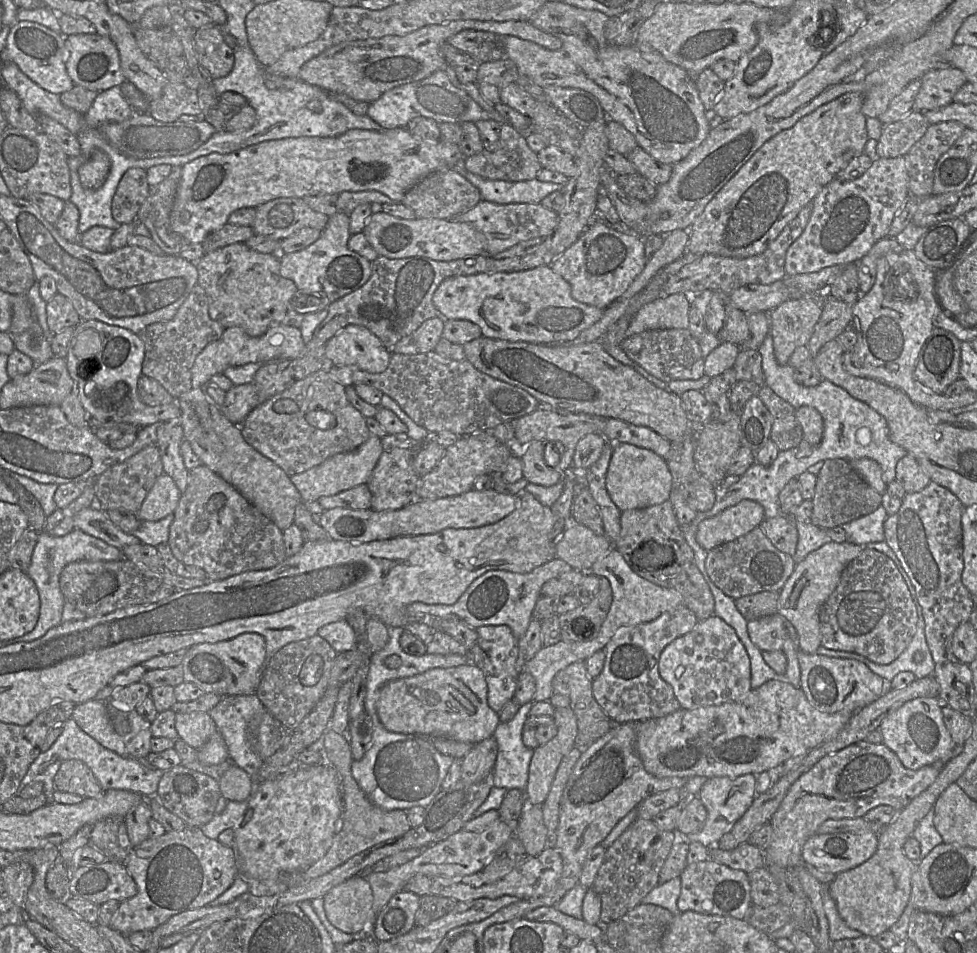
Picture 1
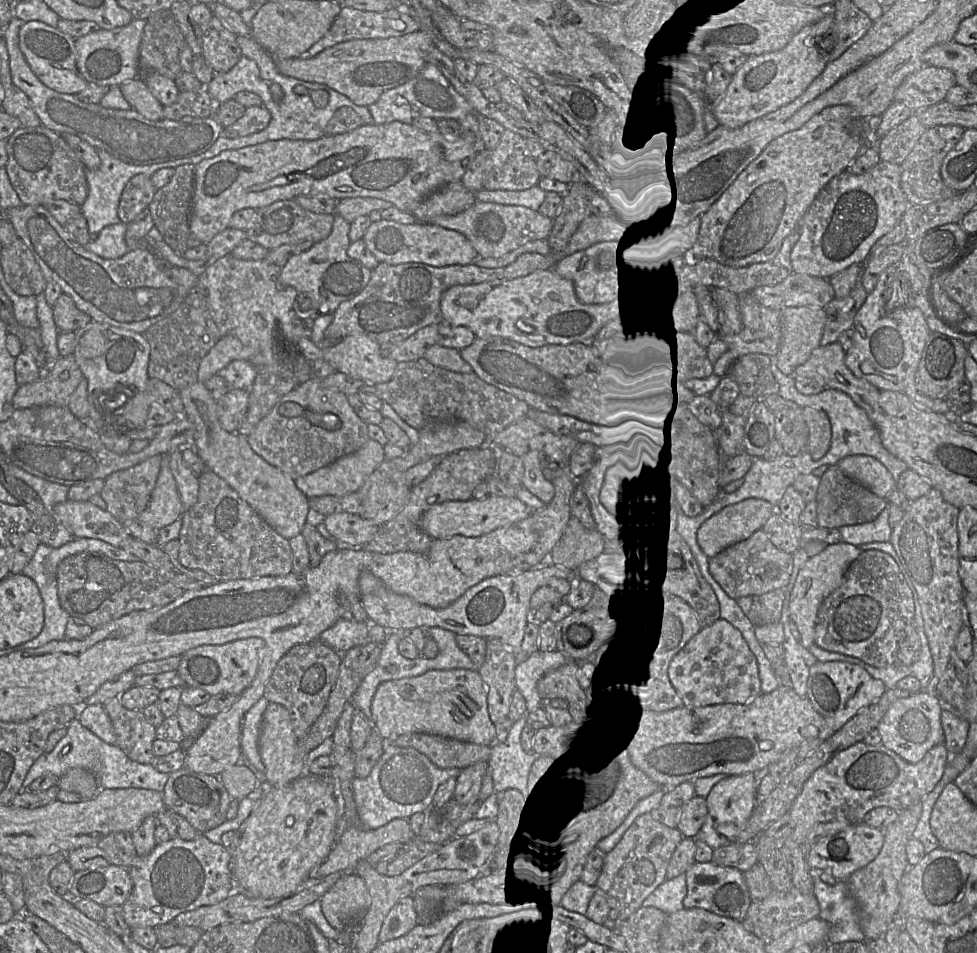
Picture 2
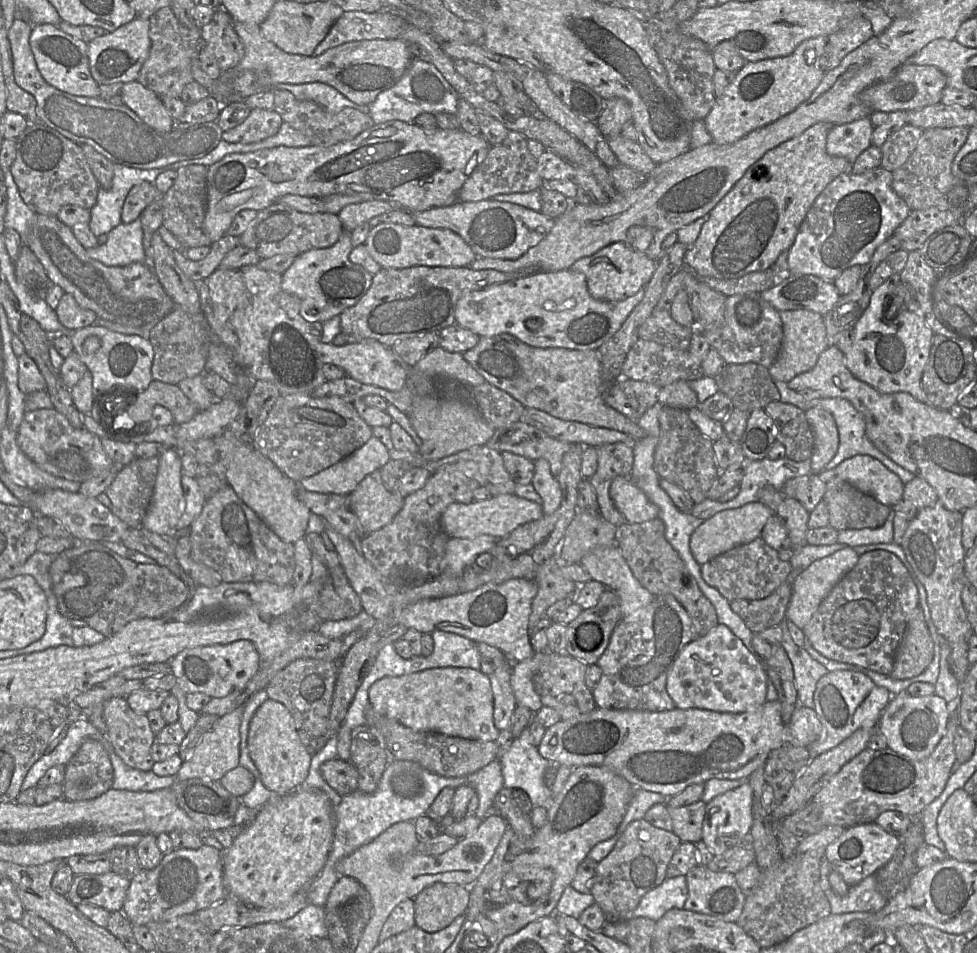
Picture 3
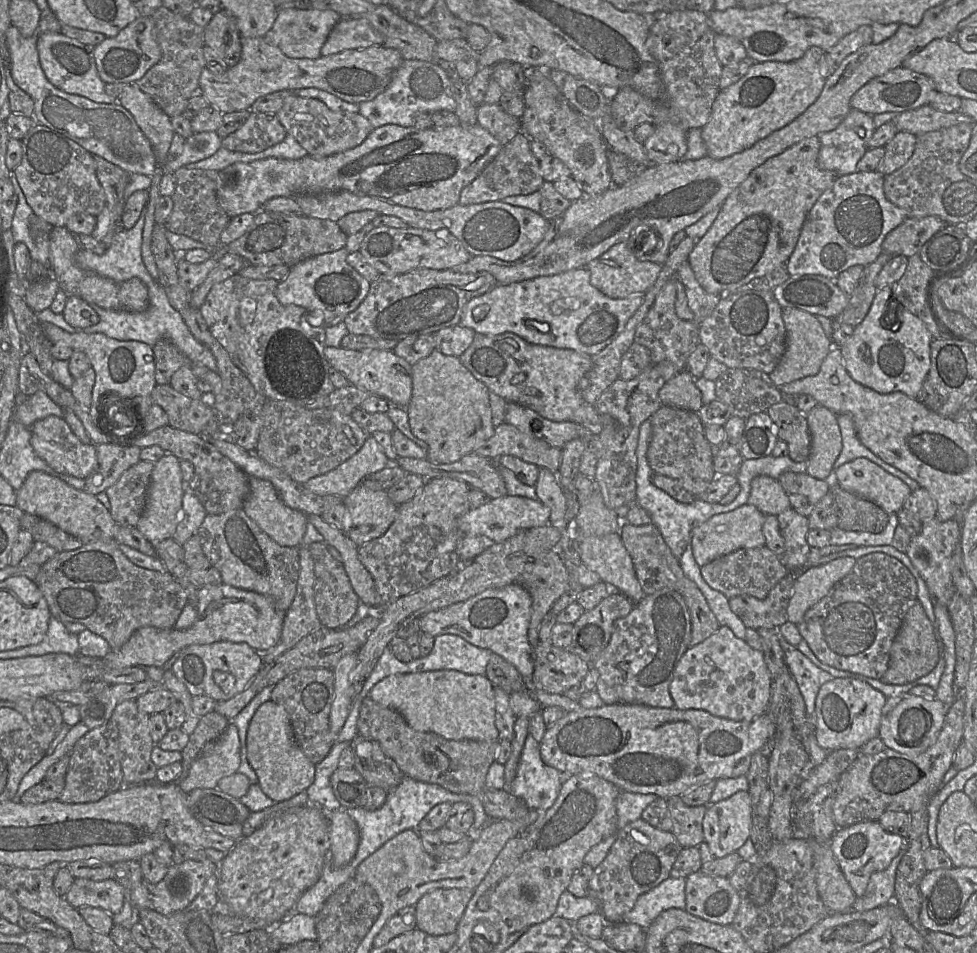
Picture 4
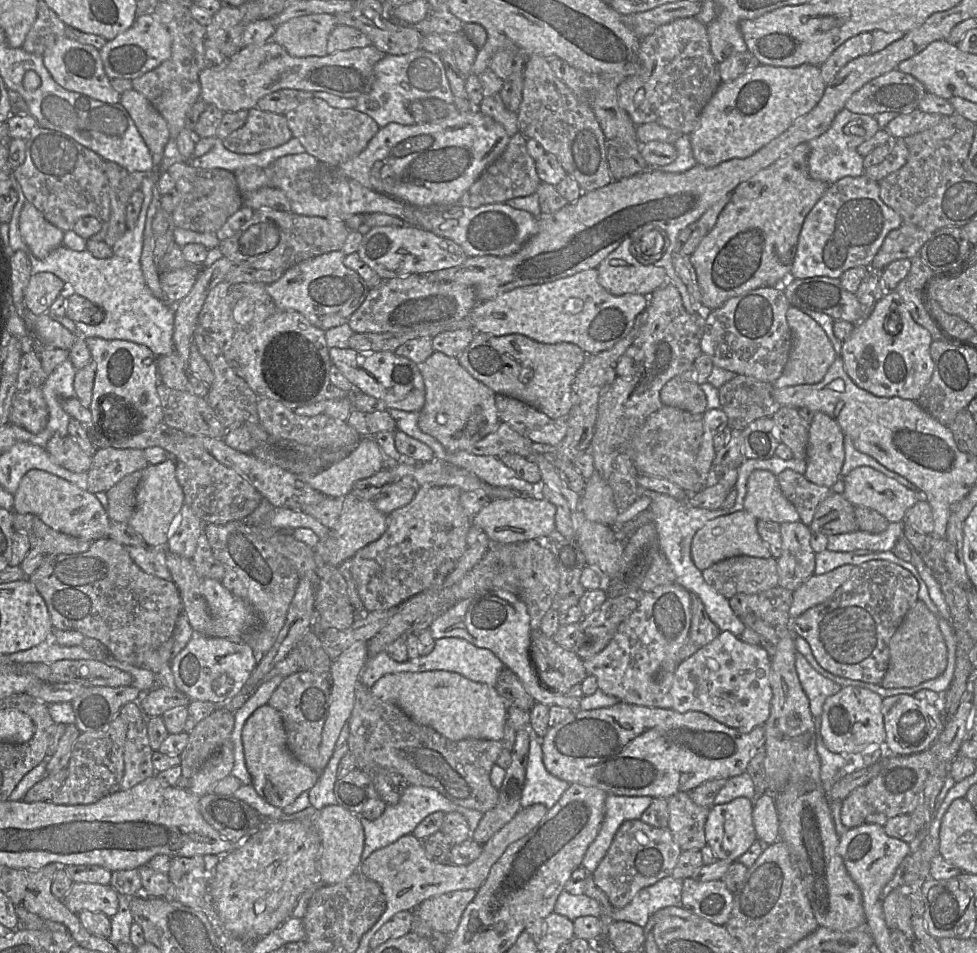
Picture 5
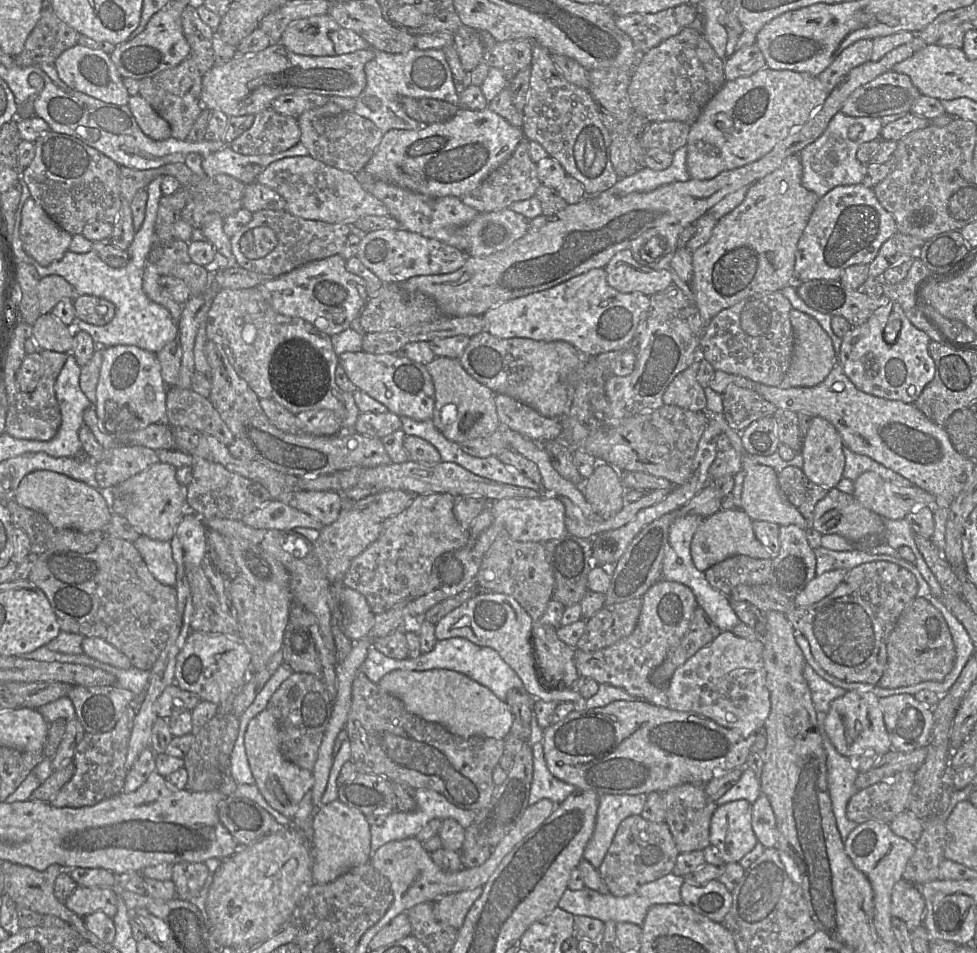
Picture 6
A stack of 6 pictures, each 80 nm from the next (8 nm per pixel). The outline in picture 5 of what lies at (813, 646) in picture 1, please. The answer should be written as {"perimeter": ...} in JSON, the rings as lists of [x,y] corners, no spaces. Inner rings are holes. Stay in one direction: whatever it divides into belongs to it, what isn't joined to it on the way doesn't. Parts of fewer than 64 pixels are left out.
{"perimeter":[[[842,565],[821,575],[813,574],[793,592],[789,615],[798,617],[806,610],[824,602],[850,577],[855,566]]]}

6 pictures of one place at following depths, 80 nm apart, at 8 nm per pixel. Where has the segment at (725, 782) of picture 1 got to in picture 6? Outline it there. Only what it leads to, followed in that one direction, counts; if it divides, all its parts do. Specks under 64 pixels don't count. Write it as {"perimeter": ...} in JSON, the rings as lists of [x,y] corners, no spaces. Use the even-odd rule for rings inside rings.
{"perimeter":[[[745,799],[719,805],[710,822],[710,844],[717,847],[724,864],[739,862],[758,842],[752,828],[752,804]]]}

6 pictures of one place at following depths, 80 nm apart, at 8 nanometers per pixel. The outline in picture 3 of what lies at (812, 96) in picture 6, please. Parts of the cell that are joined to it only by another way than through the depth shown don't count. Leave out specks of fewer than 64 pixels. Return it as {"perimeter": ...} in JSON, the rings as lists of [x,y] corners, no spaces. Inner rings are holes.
{"perimeter":[[[817,36],[804,40],[788,56],[746,62],[737,71],[734,80],[726,87],[724,92],[716,97],[710,112],[704,119],[713,142],[719,145],[734,143],[751,131],[789,114],[804,101],[808,100],[825,74],[823,67],[820,66],[820,58],[817,59],[815,51],[809,49],[809,41],[823,37],[827,36]]]}

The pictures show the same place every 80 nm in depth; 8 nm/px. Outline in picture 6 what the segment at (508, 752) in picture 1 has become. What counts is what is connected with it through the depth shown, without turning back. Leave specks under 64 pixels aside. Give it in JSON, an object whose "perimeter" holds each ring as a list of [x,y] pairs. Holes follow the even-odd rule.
{"perimeter":[[[535,711],[530,723],[530,737],[528,742],[533,752],[533,779],[529,793],[529,805],[536,804],[542,799],[549,799],[560,805],[577,787],[554,777],[546,764],[543,751],[544,729],[536,719]]]}

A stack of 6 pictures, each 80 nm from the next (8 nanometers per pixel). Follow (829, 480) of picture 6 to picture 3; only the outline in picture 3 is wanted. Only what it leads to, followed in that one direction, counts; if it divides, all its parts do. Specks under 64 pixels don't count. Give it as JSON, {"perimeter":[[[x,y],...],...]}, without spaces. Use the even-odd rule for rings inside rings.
{"perimeter":[[[813,407],[804,412],[814,437],[813,451],[810,457],[812,474],[818,474],[837,452],[838,430],[833,416],[827,410]]]}

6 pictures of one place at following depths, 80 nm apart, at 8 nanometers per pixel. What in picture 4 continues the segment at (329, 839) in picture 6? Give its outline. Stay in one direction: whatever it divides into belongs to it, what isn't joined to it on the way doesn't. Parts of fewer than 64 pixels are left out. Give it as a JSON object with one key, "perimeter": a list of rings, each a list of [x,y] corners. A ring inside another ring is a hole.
{"perimeter":[[[340,808],[327,812],[330,830],[330,859],[335,868],[347,865],[355,856],[360,831],[357,823]]]}

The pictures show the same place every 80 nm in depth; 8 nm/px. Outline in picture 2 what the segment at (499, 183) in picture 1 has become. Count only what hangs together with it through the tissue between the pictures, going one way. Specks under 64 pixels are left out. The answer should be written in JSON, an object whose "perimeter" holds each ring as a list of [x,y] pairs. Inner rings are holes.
{"perimeter":[[[538,184],[526,190],[480,190],[476,193],[477,201],[521,205],[537,211],[545,196],[546,191]]]}

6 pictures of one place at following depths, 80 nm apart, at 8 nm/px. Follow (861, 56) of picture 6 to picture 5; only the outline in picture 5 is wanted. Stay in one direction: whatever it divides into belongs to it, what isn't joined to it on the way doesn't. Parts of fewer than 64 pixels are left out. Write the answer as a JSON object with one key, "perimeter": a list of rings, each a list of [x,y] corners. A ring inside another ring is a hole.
{"perimeter":[[[871,32],[859,33],[836,48],[820,66],[820,74],[825,84],[835,78],[839,70],[849,61],[871,52],[873,36]]]}

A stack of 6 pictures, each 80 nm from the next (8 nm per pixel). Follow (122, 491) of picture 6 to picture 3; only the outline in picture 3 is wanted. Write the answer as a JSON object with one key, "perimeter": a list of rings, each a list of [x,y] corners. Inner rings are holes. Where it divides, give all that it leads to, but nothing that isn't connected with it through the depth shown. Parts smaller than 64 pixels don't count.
{"perimeter":[[[162,449],[158,457],[153,494],[141,527],[157,534],[173,536],[183,509],[181,459],[173,449]]]}

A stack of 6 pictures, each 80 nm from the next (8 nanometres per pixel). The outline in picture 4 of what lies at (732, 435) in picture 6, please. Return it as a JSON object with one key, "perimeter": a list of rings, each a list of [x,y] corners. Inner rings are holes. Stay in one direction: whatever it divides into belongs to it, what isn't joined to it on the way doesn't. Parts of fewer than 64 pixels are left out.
{"perimeter":[[[758,475],[752,479],[748,503],[765,515],[775,516],[791,507],[779,481],[766,475]]]}

